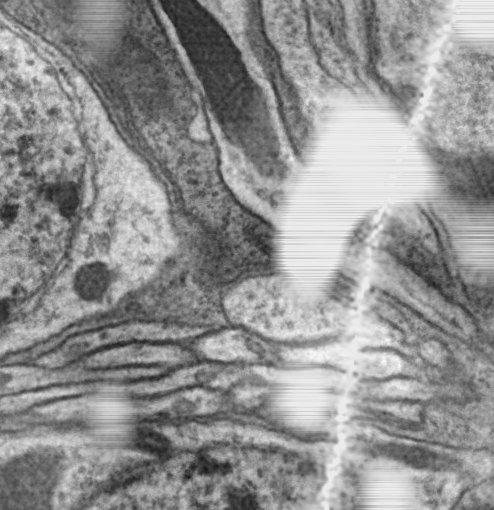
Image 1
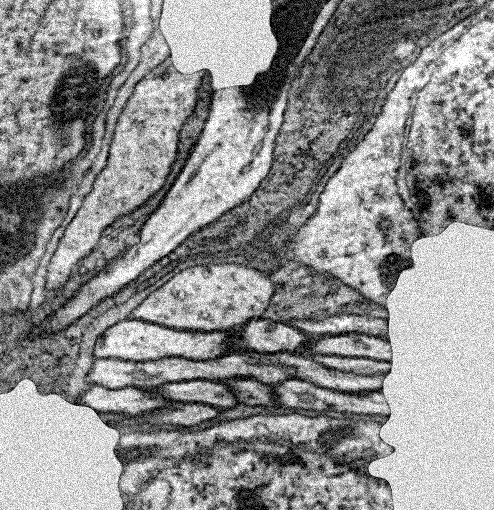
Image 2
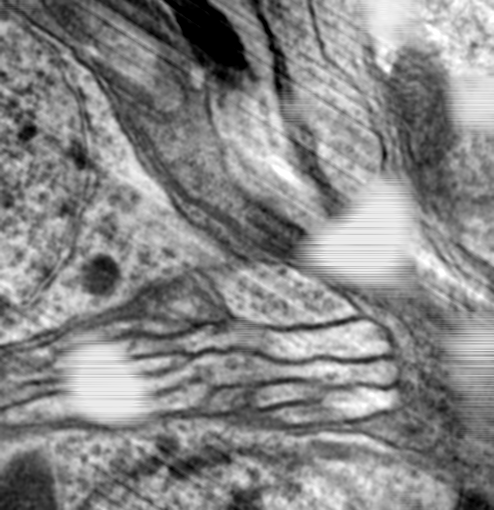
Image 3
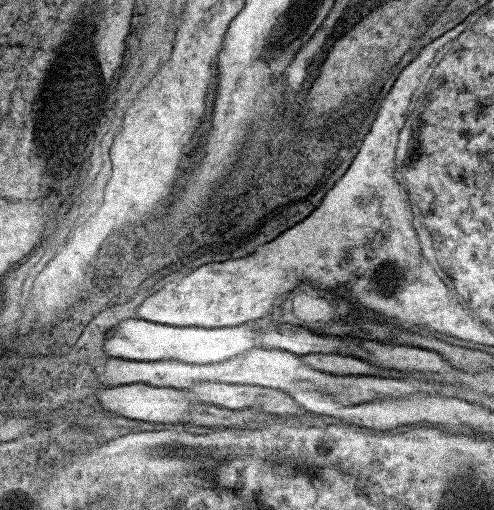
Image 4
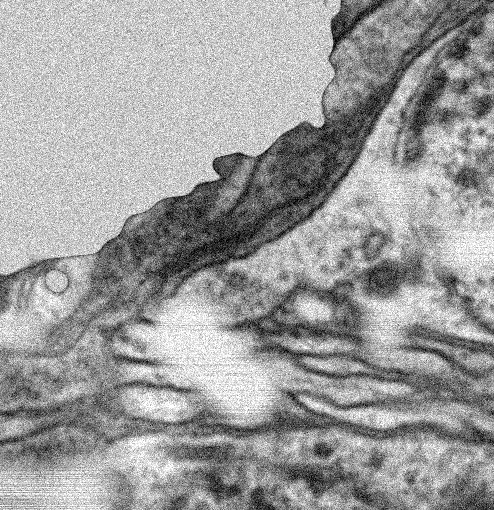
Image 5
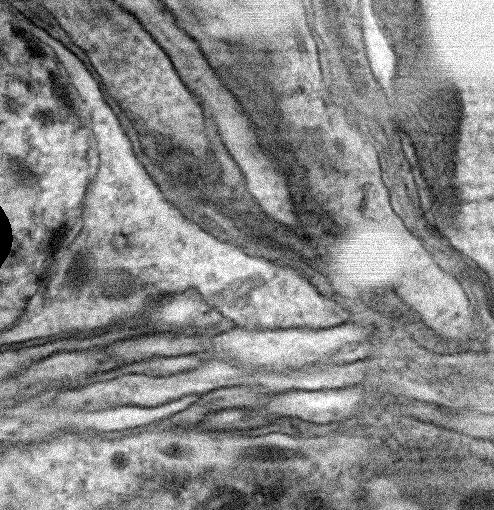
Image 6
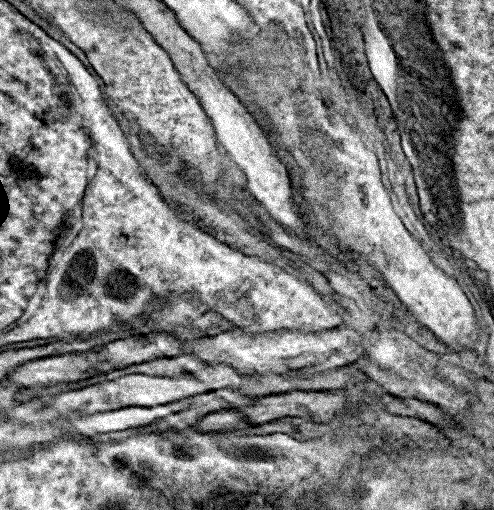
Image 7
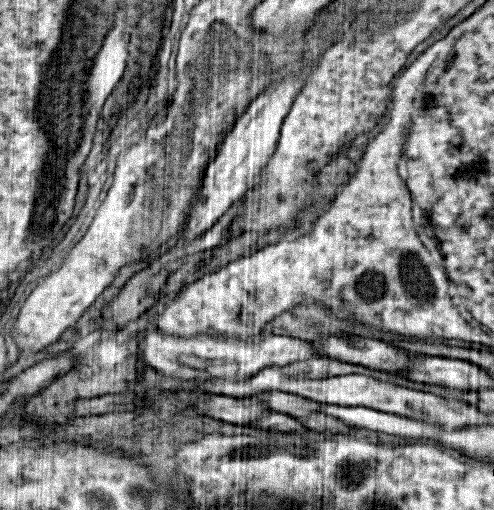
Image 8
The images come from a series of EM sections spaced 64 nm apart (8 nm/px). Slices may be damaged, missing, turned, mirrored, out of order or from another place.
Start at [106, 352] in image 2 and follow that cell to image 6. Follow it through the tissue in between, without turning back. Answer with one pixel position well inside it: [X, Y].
[295, 349]

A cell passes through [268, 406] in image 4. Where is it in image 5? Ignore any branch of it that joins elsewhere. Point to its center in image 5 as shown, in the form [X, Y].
[285, 407]

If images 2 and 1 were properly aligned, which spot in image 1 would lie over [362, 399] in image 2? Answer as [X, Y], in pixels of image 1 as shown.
[129, 408]

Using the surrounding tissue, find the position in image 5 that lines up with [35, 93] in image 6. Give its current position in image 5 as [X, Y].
[458, 93]

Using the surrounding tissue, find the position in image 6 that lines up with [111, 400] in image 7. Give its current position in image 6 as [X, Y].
[111, 400]

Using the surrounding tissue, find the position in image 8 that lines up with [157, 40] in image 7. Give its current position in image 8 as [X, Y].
[336, 40]

